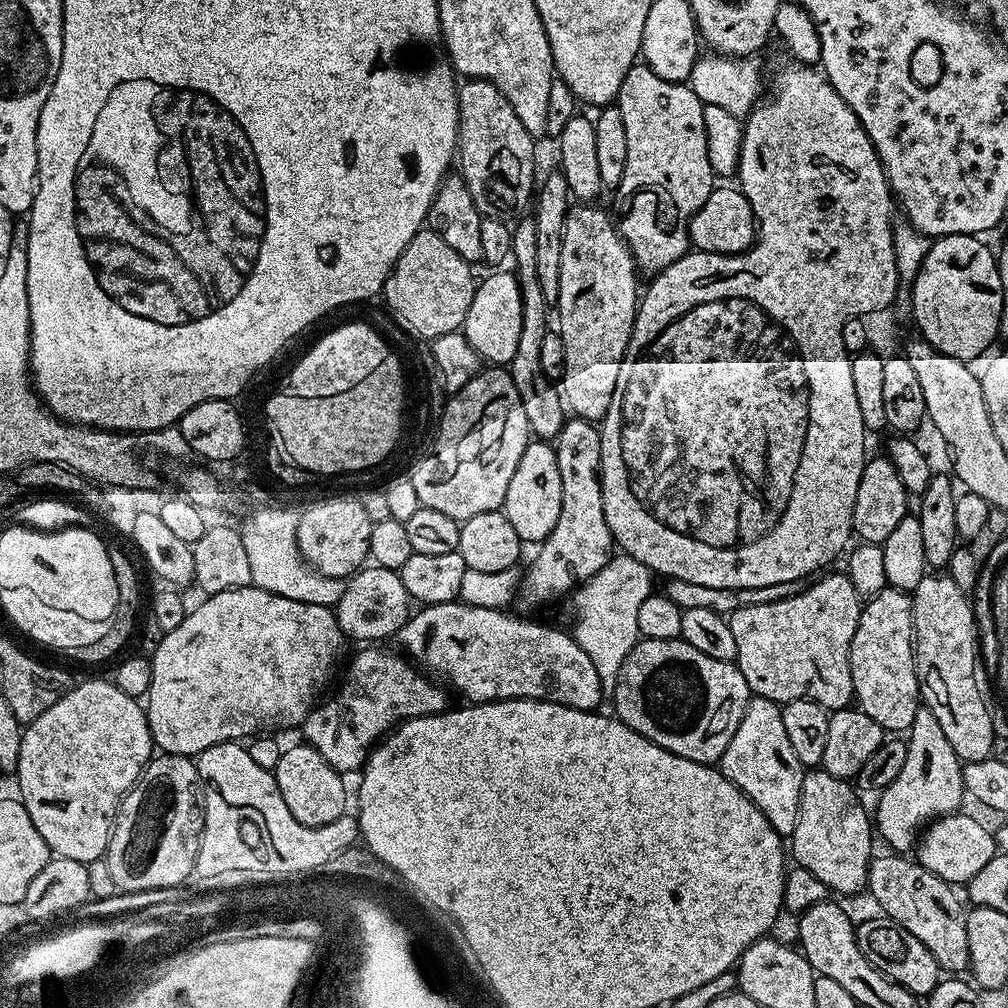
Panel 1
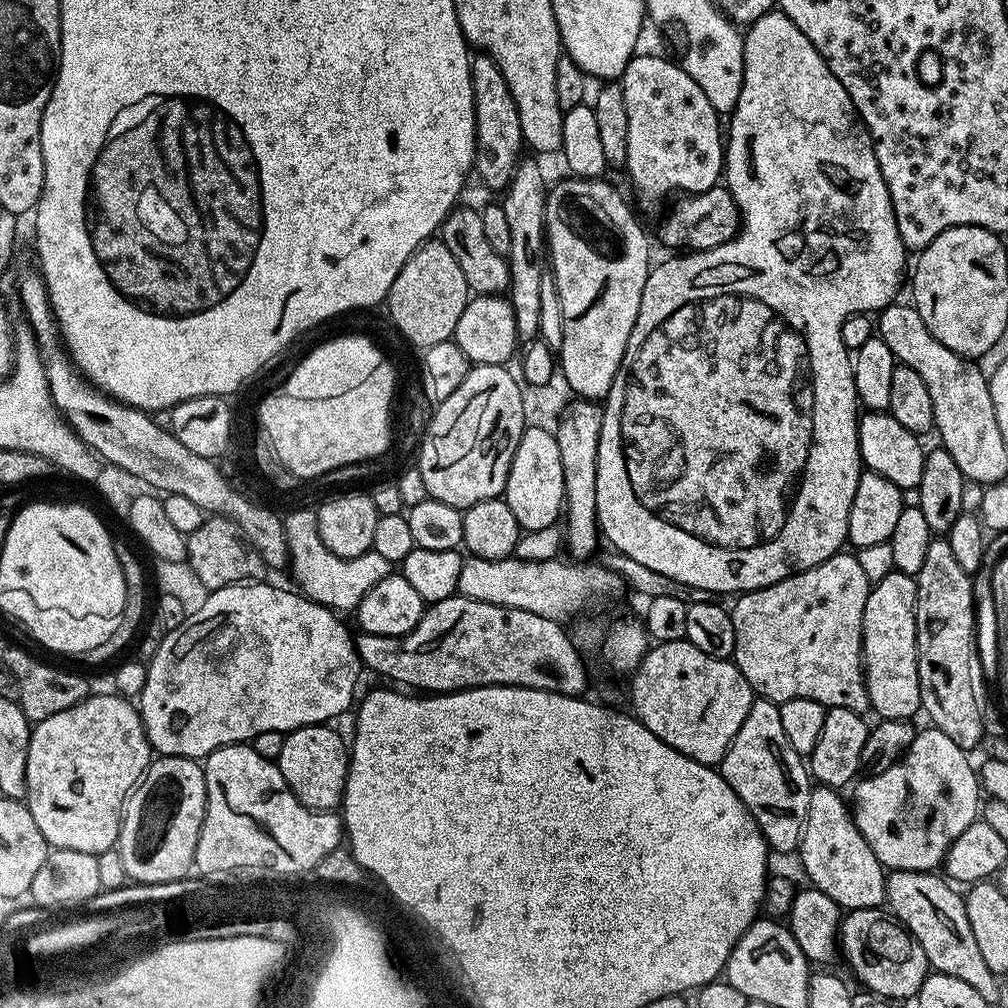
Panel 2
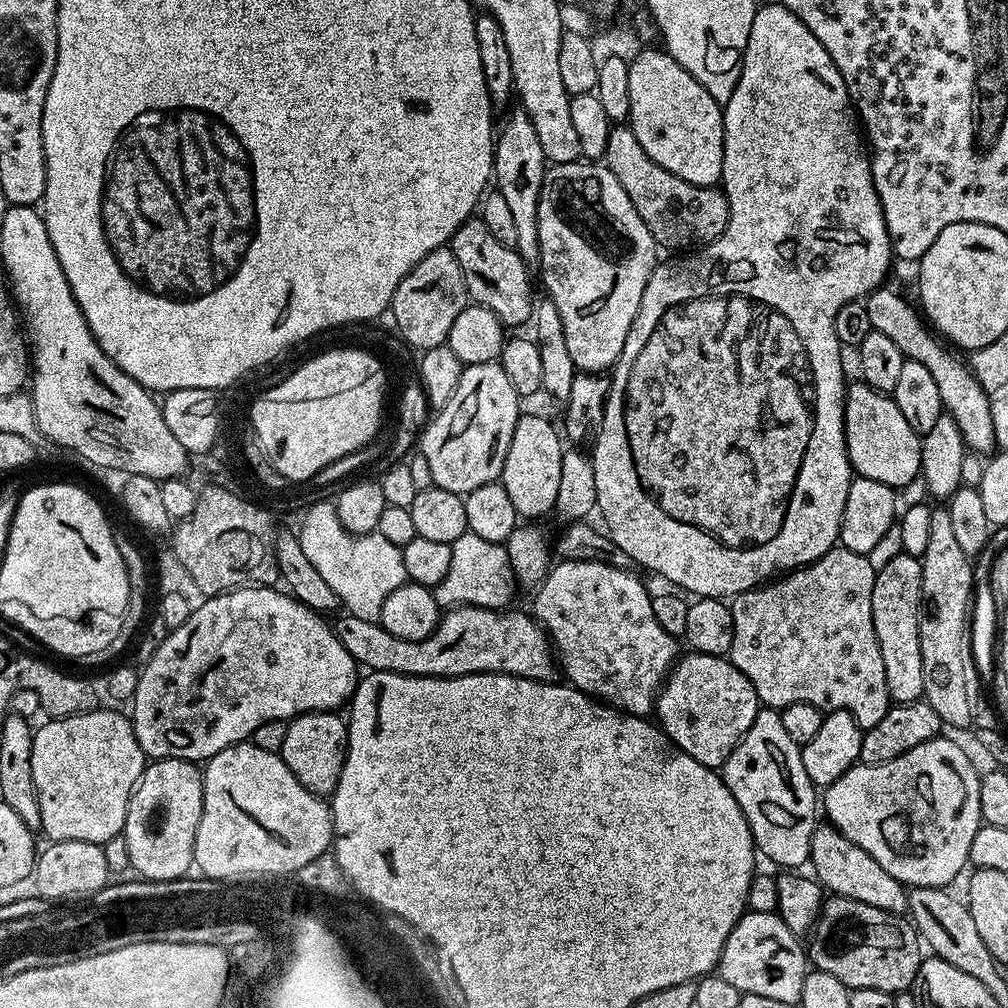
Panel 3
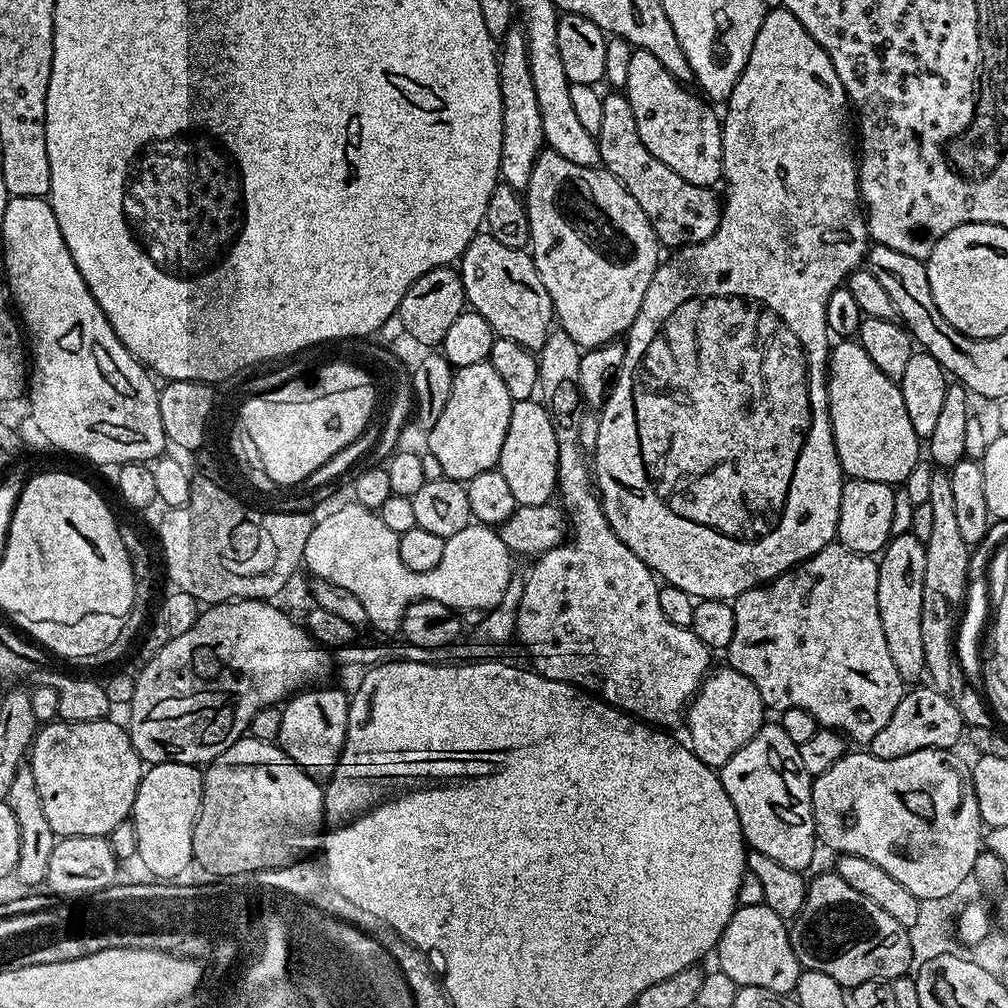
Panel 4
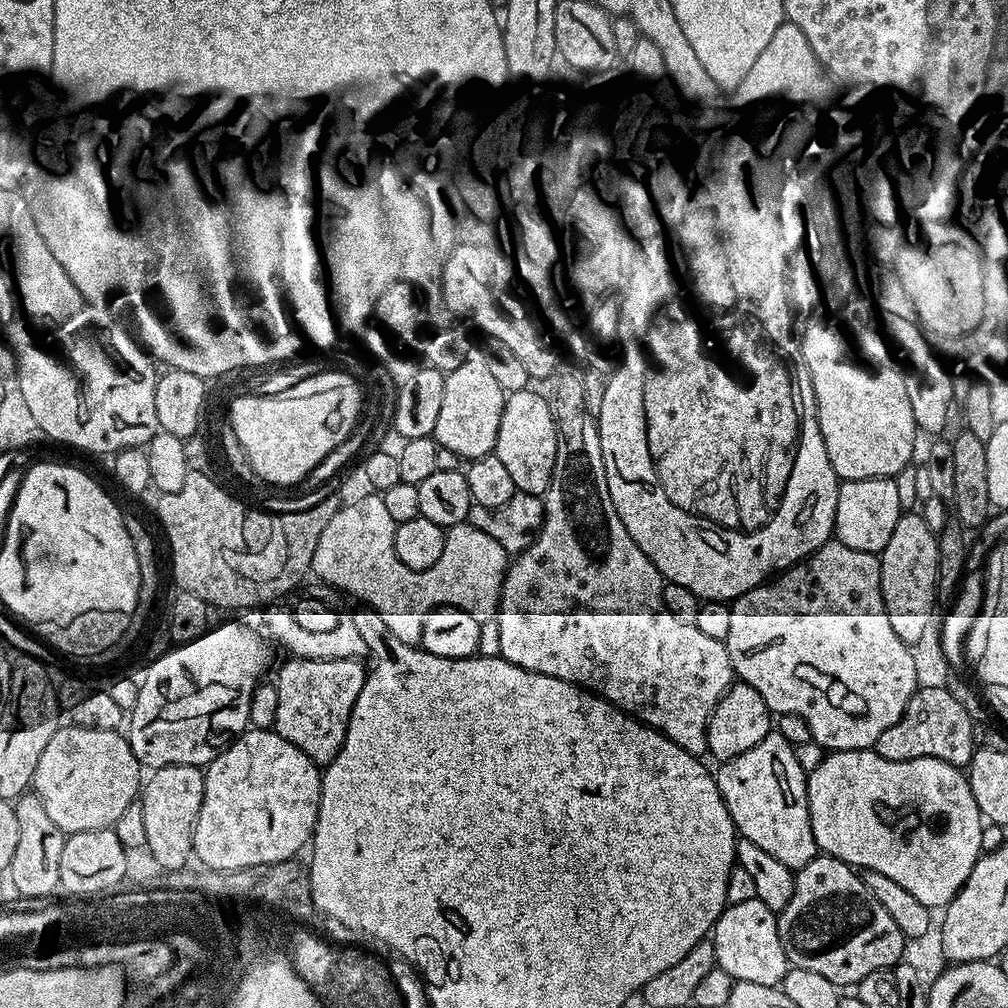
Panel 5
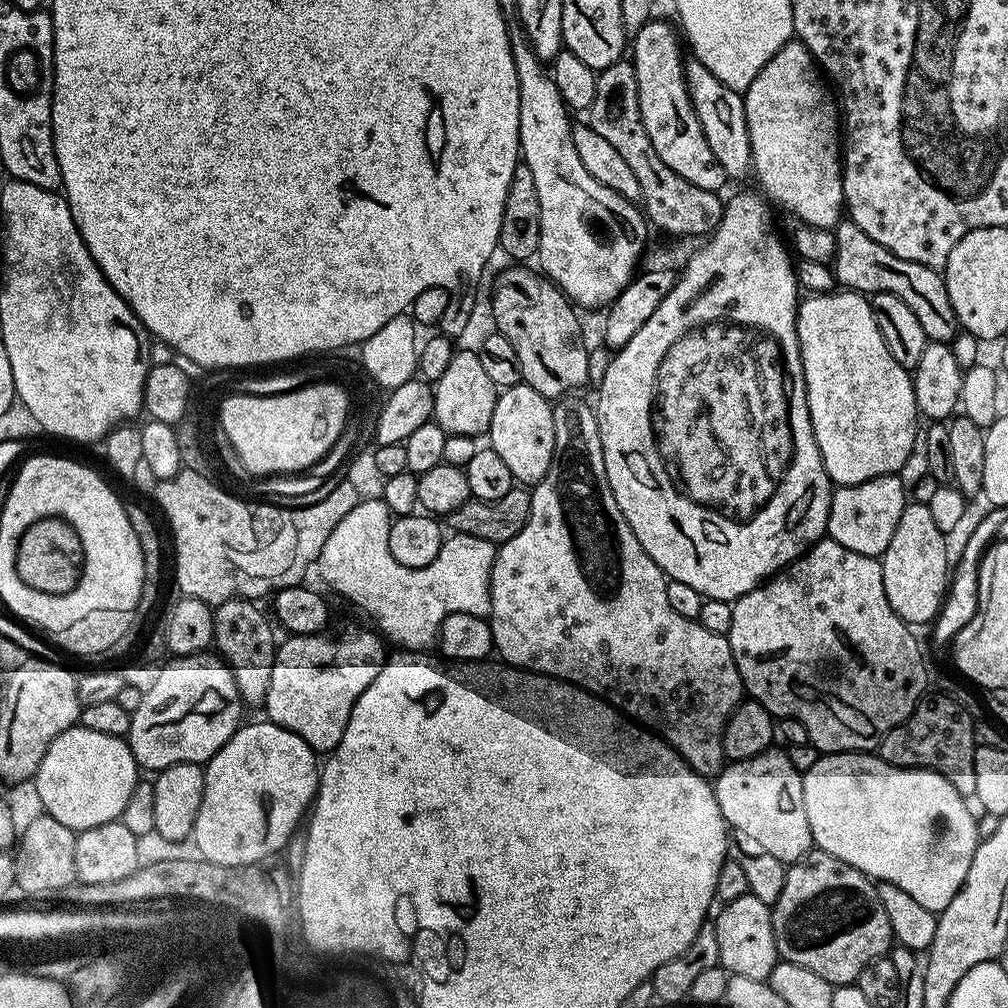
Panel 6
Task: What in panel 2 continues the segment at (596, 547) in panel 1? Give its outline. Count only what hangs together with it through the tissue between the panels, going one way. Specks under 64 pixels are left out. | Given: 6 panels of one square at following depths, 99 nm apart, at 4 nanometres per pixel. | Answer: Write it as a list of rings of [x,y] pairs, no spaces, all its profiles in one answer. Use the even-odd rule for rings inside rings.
[[[572,398],[562,410],[558,418],[557,430],[554,433],[558,442],[558,458],[562,458],[562,478],[564,479],[564,510],[562,513],[563,543],[566,545],[566,552],[576,562],[588,562],[593,559],[596,547],[602,544],[602,533],[600,523],[596,520],[598,514],[598,434],[602,430],[602,418],[604,409],[595,400],[583,398]]]

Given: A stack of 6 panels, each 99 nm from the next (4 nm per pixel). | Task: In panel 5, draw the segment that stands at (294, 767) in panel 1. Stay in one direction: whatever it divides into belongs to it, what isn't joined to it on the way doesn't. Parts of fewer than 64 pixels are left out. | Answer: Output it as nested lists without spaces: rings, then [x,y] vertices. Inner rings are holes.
[[[286,659],[274,677],[278,690],[278,714],[274,731],[298,746],[317,766],[326,766],[342,750],[348,723],[362,686],[366,668],[359,660],[310,661]]]

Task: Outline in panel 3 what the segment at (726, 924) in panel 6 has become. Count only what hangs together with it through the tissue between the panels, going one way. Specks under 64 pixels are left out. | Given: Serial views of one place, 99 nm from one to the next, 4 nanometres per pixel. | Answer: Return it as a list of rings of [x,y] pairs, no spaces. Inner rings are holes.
[[[745,911],[744,917],[737,922],[734,930],[730,930],[730,938],[726,938],[726,946],[720,955],[718,975],[726,978],[730,986],[738,986],[741,994],[762,994],[762,998],[774,998],[774,1002],[786,1002],[790,1006],[799,1005],[802,994],[802,982],[810,971],[810,961],[806,948],[798,937],[782,922],[776,912],[758,914]]]

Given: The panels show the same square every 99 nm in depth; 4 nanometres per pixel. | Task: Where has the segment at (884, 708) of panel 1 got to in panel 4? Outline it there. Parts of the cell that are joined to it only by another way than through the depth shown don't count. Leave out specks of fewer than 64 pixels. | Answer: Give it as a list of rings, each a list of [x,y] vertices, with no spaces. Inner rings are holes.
[[[912,531],[898,534],[889,540],[884,551],[879,553],[878,563],[878,610],[882,618],[882,634],[886,634],[886,647],[890,650],[890,658],[894,658],[894,666],[905,682],[916,682],[925,675],[926,650],[922,650],[922,586],[926,582],[926,550],[924,541],[919,540]]]

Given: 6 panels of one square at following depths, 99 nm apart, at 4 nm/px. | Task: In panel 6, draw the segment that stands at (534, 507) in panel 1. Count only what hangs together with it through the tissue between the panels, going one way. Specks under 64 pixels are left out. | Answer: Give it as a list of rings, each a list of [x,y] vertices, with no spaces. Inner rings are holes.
[[[523,382],[503,389],[496,398],[494,418],[490,418],[486,440],[498,458],[506,462],[513,481],[524,486],[535,486],[550,470],[554,454],[552,404],[545,396],[538,394],[538,390]]]

